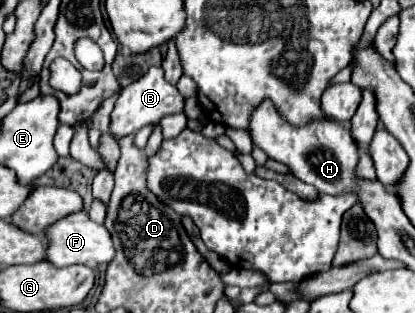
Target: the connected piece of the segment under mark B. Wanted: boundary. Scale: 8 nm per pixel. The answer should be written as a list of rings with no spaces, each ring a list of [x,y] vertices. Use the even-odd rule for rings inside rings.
[[[153,66],[143,78],[139,78],[137,82],[133,82],[121,90],[121,94],[115,102],[115,110],[111,112],[109,132],[115,140],[125,138],[129,134],[137,134],[141,128],[157,124],[163,116],[185,112],[183,102],[185,102],[185,98],[179,94],[179,90],[175,86],[169,86],[169,82],[165,82],[163,68]]]

